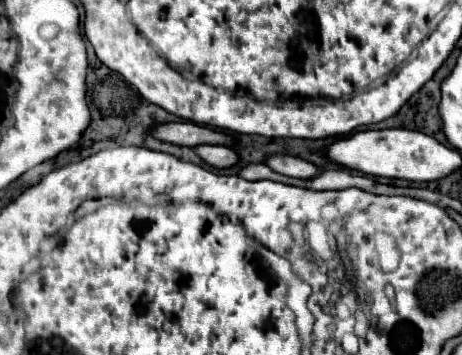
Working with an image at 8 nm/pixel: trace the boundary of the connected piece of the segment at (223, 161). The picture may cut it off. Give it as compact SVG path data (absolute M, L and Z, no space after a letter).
M202 144L202 146L196 146L194 150L196 150L198 156L202 156L204 162L208 162L214 168L230 168L230 166L234 166L240 160L240 156L236 154L236 150L228 148L228 146Z

